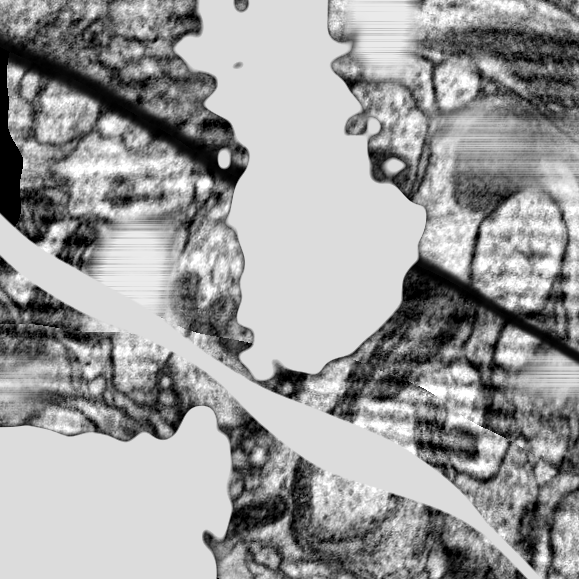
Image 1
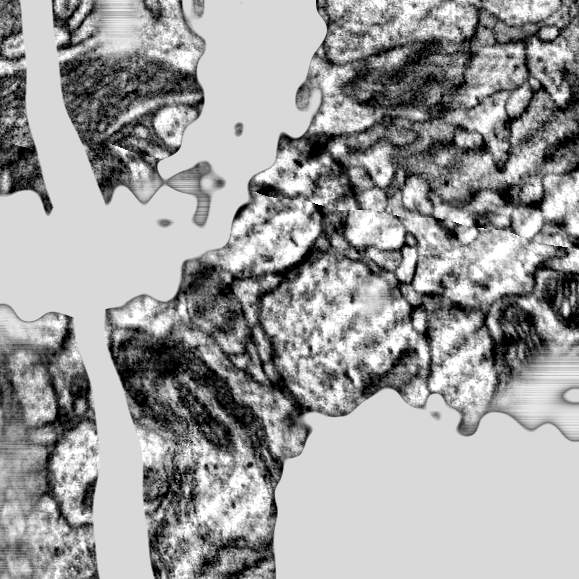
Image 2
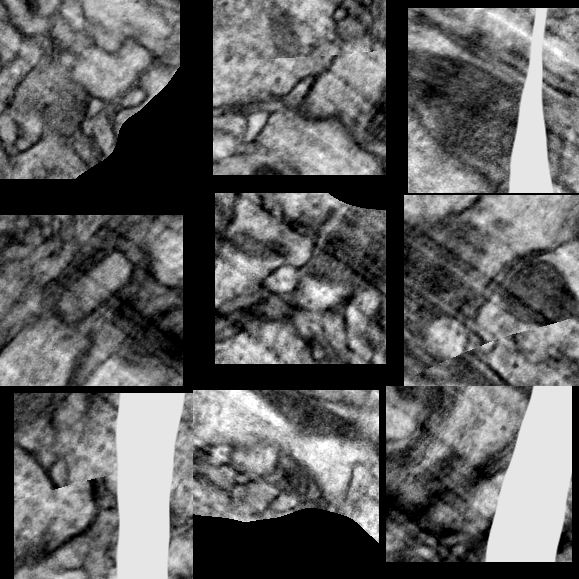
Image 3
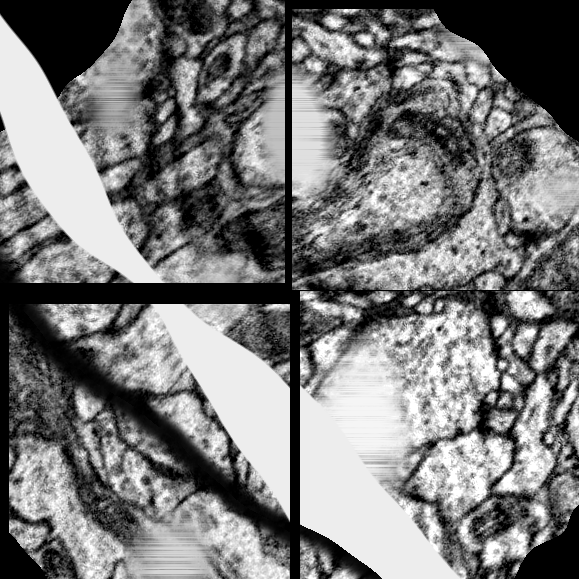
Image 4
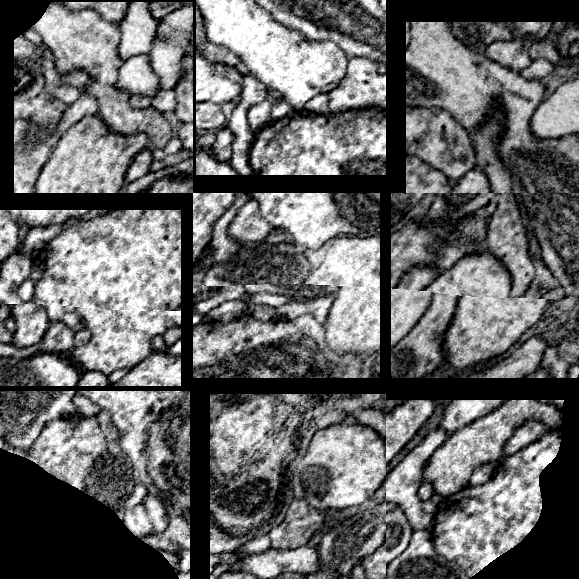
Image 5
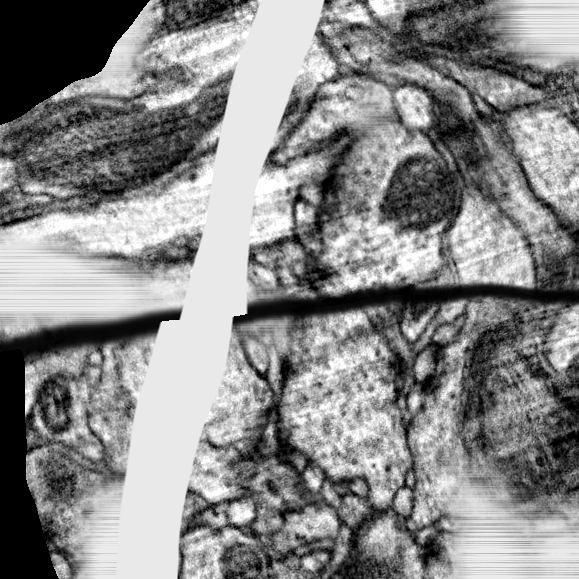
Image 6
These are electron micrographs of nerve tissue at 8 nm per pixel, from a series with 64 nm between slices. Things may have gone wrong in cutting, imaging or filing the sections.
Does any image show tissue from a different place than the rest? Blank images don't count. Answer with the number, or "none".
none

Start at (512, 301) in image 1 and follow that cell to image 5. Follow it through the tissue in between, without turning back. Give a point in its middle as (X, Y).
(498, 309)

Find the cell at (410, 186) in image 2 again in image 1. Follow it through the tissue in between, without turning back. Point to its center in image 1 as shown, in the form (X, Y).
(213, 136)

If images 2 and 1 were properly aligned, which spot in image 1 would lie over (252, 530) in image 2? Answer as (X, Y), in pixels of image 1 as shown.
(328, 520)

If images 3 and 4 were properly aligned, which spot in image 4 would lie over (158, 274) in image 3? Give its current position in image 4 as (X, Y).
(244, 170)

